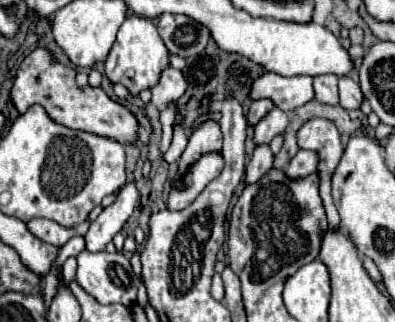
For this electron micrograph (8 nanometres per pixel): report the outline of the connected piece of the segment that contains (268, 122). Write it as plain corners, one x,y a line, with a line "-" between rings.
273,107
257,125
255,125
255,143
259,145
259,141
271,141
275,135
283,133
283,129
287,127
287,113
281,111
279,107

